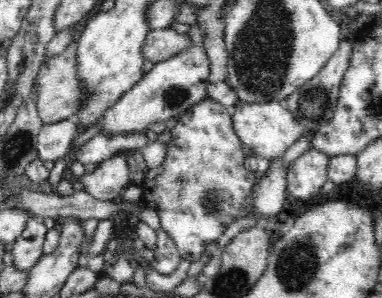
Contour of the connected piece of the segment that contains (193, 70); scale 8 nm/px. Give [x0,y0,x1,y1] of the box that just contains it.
[95,37,210,135]

